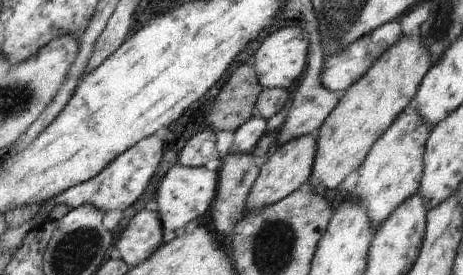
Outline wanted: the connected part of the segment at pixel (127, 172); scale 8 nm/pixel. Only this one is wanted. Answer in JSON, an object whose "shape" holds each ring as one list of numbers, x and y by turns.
{"shape":[[154,135,144,138,144,141,138,142,136,146,126,150,124,154,116,158,116,161,113,161,111,165,106,166,106,169,102,170,102,173,95,178,81,182,73,188,59,193,52,200,52,206,64,204,68,208,74,209,84,204,92,204,101,210,102,214,112,210,123,212,130,208,134,202,138,202,138,198,146,192,150,180,154,178,154,174,160,166,160,156,164,158,164,142,161,142,160,138]]}

